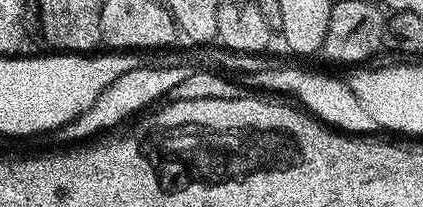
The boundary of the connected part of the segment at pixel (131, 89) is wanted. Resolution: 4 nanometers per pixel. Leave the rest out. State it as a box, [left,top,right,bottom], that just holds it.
[53,66,194,144]

